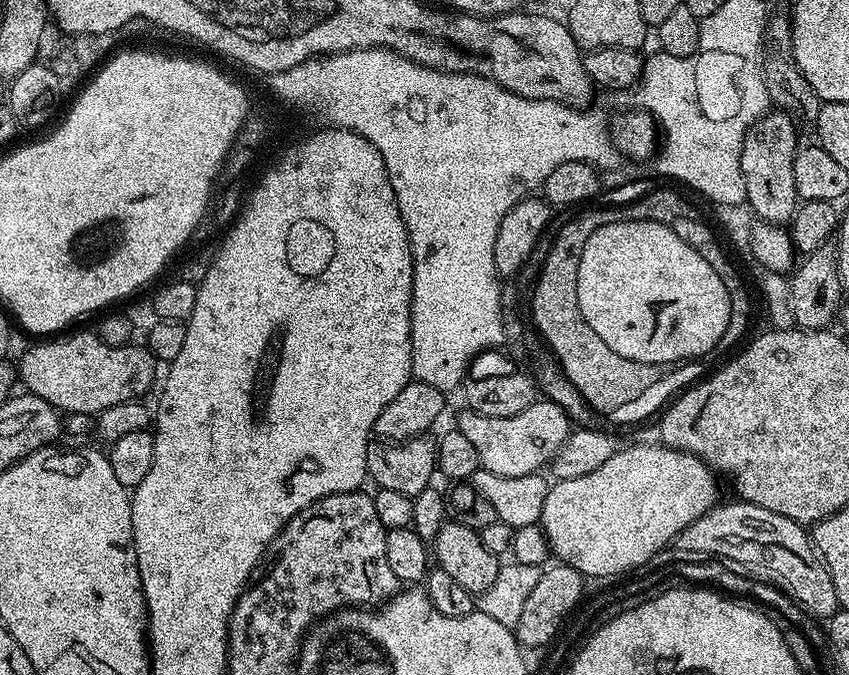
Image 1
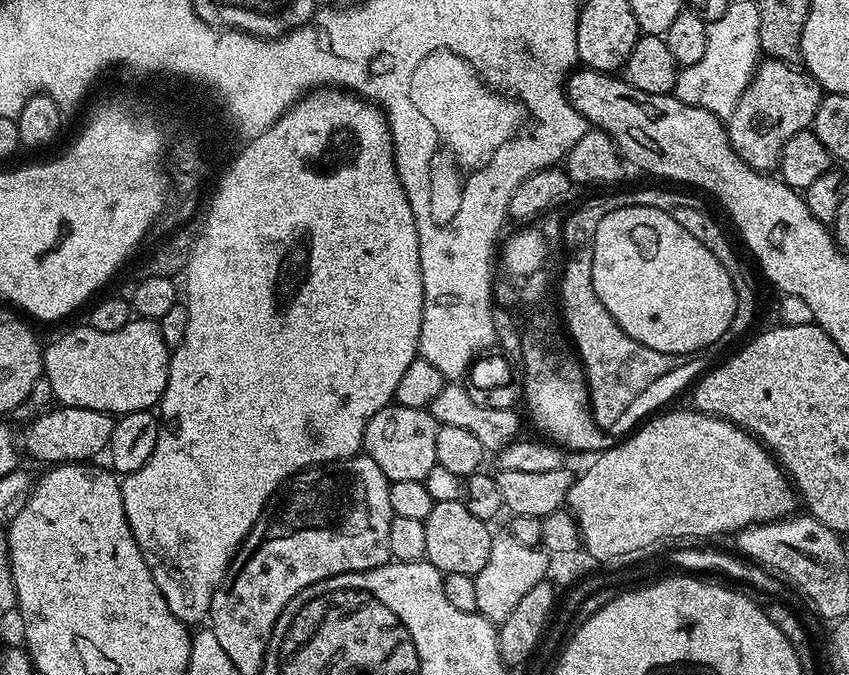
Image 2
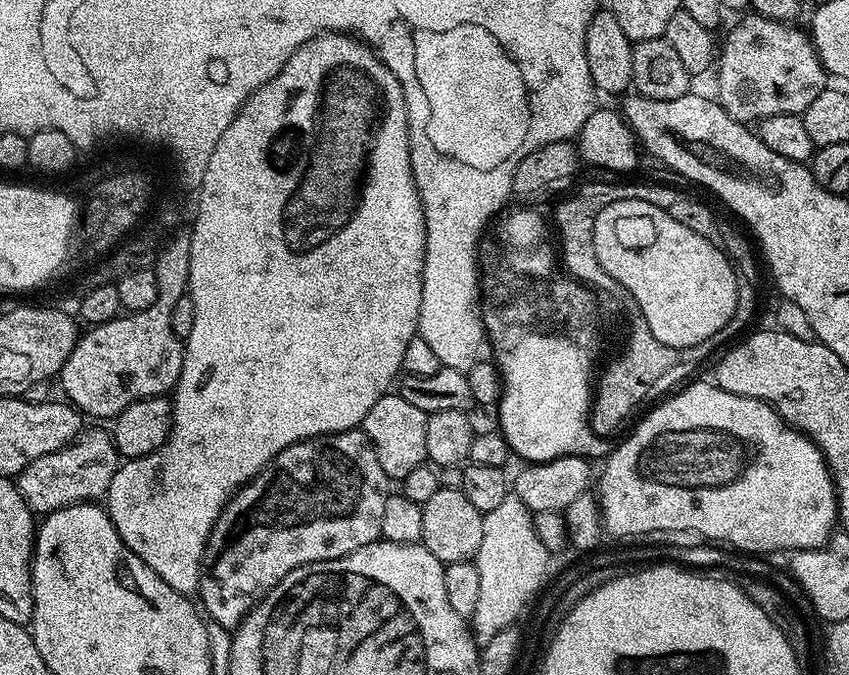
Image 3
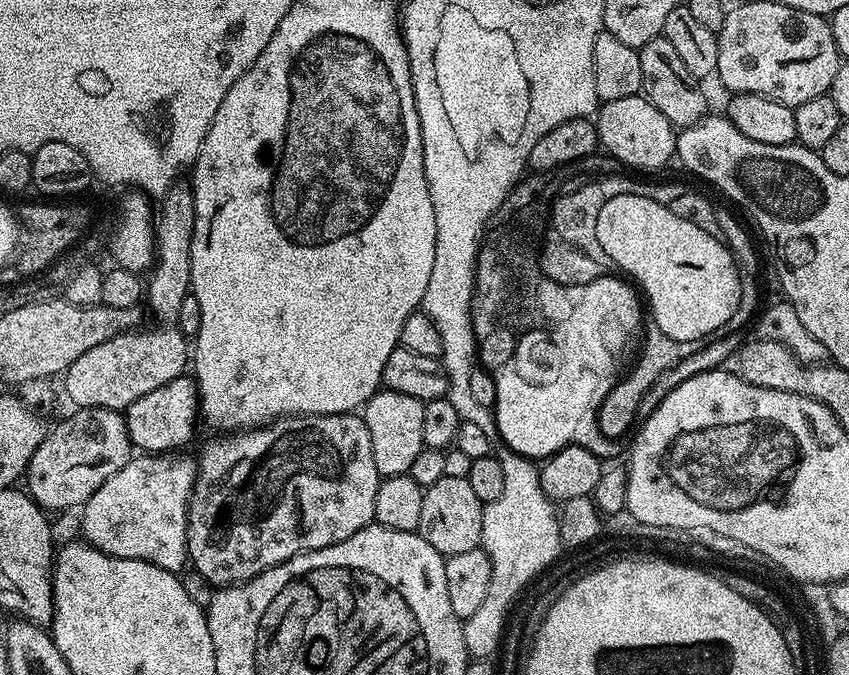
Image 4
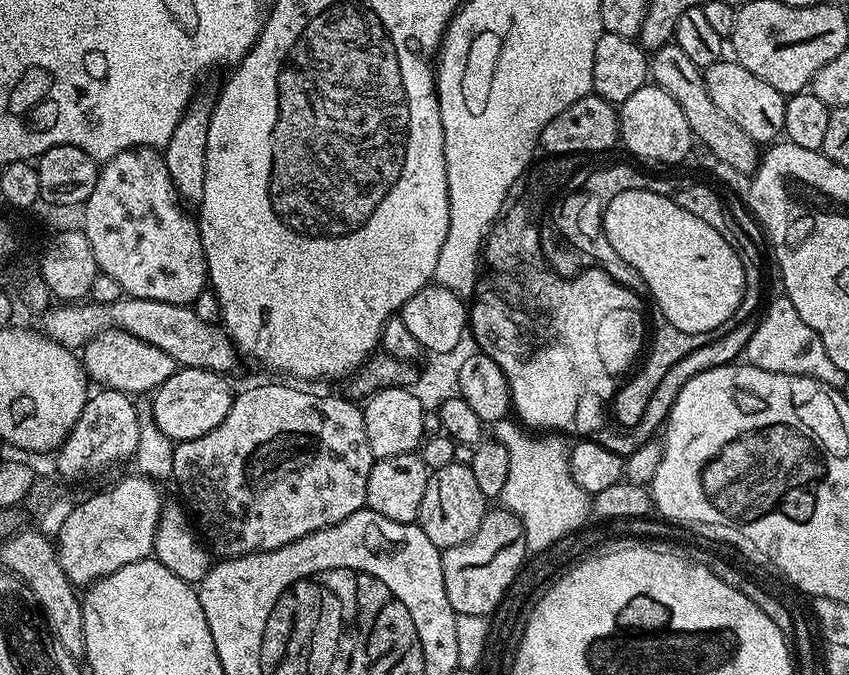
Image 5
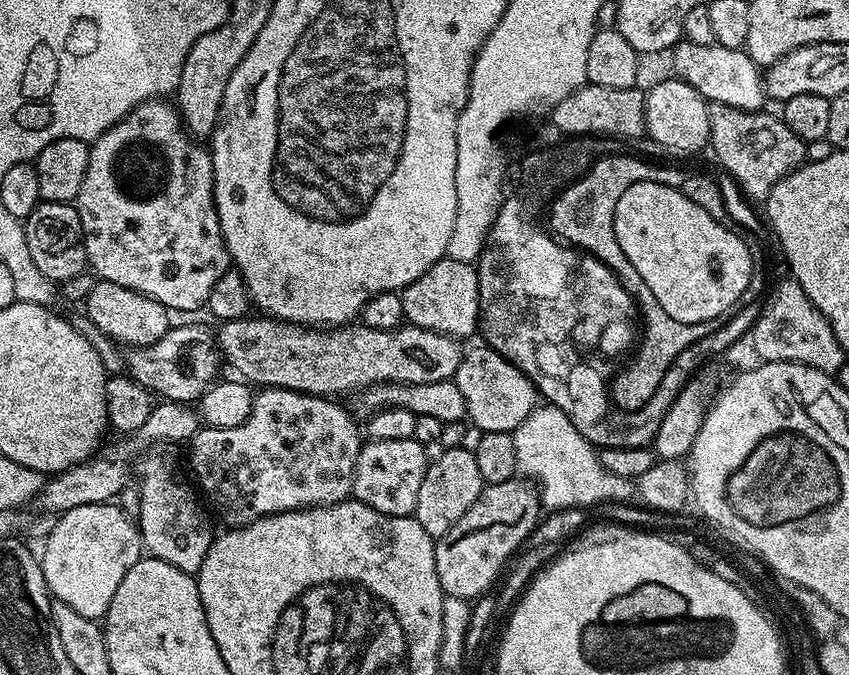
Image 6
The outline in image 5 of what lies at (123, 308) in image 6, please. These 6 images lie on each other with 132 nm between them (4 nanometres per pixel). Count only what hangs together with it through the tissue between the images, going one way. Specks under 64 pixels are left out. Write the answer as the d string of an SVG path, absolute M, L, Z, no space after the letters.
M104 331L84 345L82 367L91 383L129 394L151 394L176 372L176 360L158 346L150 346L126 332Z

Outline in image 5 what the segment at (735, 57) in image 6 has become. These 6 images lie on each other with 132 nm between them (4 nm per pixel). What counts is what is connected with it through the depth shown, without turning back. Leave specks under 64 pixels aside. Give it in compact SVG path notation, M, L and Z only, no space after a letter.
M722 58L710 67L703 69L706 90L710 94L710 102L726 114L757 145L768 146L781 139L786 122L786 99L783 92L774 90L774 86L762 82L762 78L750 74L746 66L742 66L735 58Z

